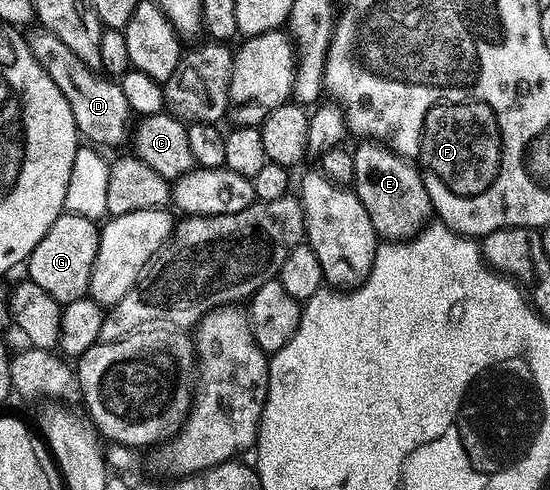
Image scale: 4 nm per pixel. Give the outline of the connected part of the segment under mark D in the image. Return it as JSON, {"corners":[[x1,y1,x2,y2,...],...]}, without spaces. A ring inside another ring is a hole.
{"corners":[[33,23,24,30,23,36,31,55,35,55,35,63,55,79,55,87,63,91,63,99,71,107,73,121,77,125,77,132,86,142,94,146,121,145,127,141,127,125,125,123,131,118,131,110,120,84,108,76,100,75,92,69,87,68,83,59,59,39,49,29,40,23],[101,76,101,77,99,77]]}

